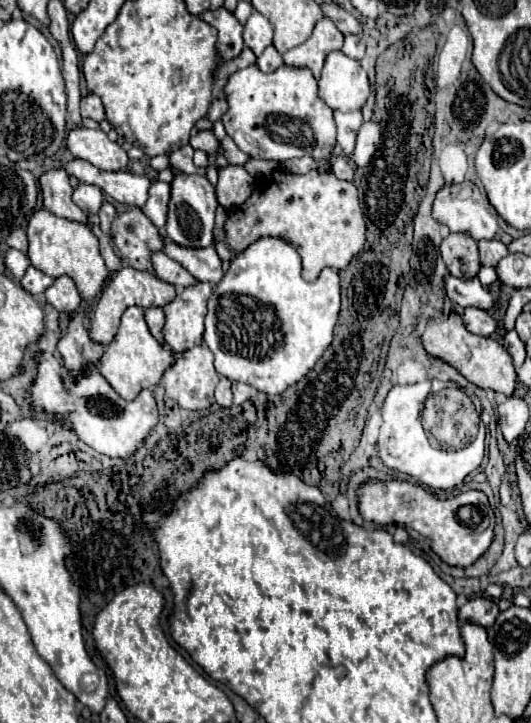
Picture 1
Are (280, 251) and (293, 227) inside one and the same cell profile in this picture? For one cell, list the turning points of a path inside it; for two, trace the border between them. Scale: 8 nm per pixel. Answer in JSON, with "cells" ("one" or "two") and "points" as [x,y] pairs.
{"cells":"two","points":[[241,252],[247,245],[254,243],[261,237],[281,237],[301,256],[301,273],[303,279],[307,281]]}

